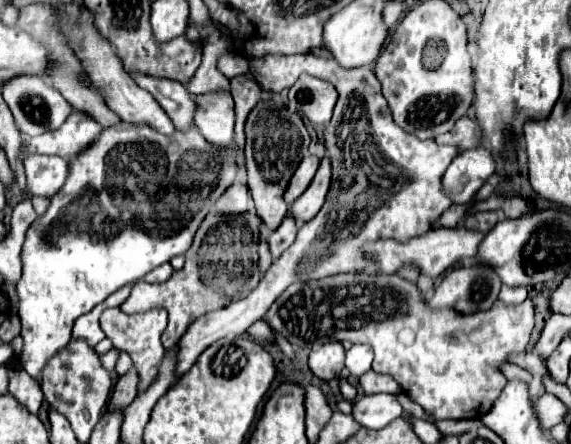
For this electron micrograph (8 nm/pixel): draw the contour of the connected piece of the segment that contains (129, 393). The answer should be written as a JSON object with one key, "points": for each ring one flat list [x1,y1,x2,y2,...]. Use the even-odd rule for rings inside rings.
{"points":[[133,366,127,374,119,376,109,408,127,408,129,402,133,402,133,398,137,396,137,386,139,386,139,374,137,368]]}

